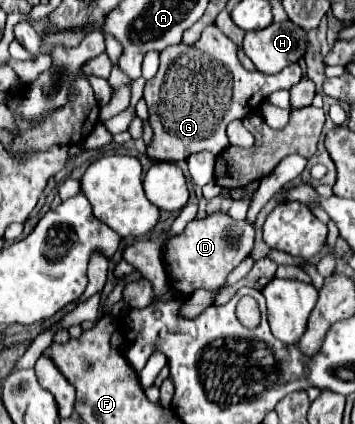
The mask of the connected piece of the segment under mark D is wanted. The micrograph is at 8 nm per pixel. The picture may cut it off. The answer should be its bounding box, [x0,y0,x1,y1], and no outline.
[164,214,254,298]

